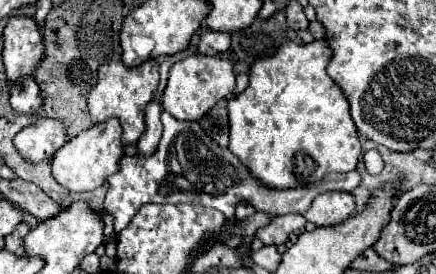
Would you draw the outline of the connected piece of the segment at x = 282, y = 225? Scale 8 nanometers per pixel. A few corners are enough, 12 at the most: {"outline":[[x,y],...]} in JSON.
{"outline":[[302,214],[272,218],[256,236],[264,244],[286,244],[304,228]]}

